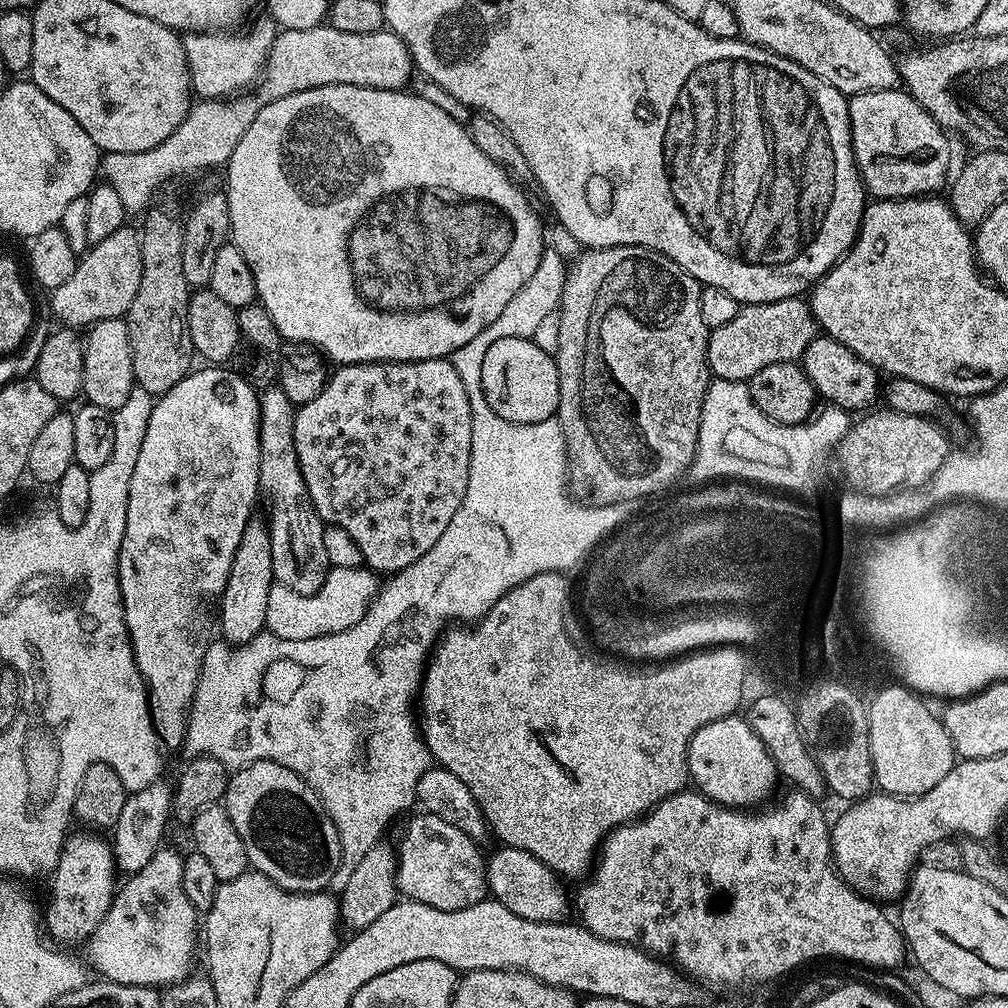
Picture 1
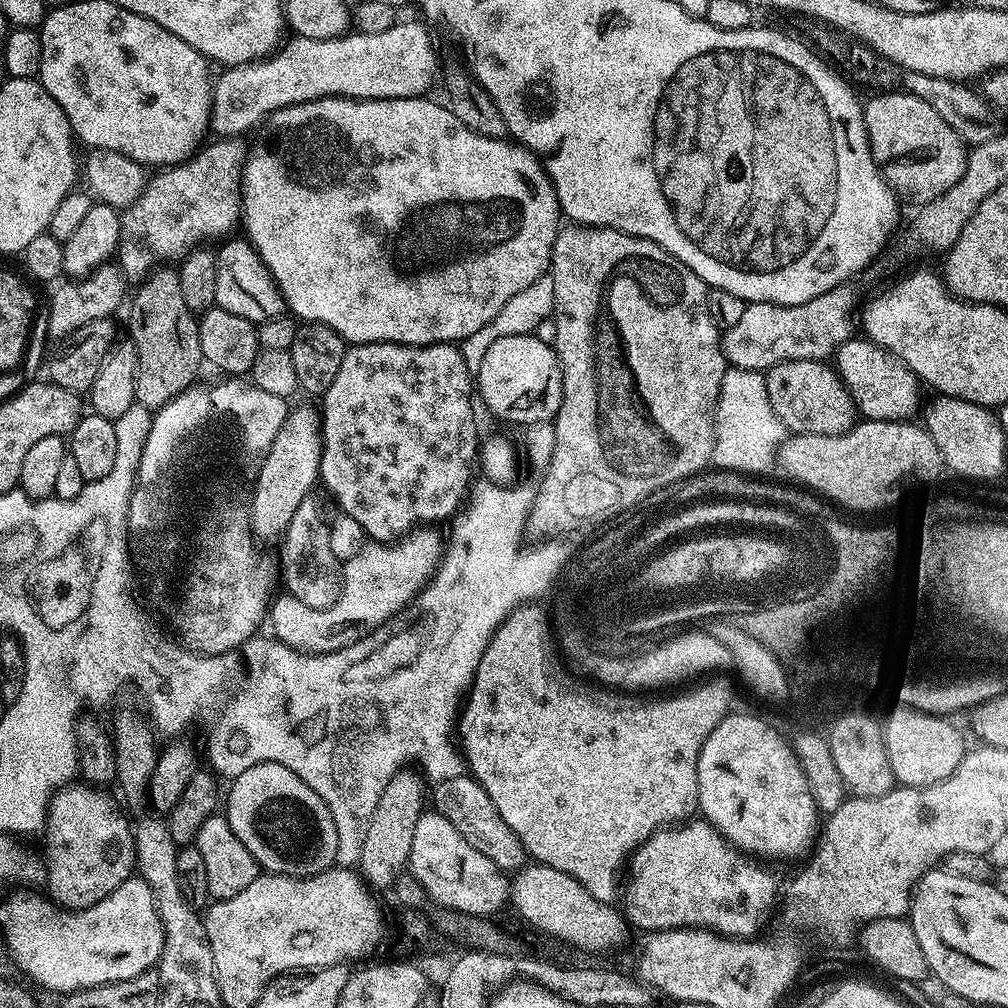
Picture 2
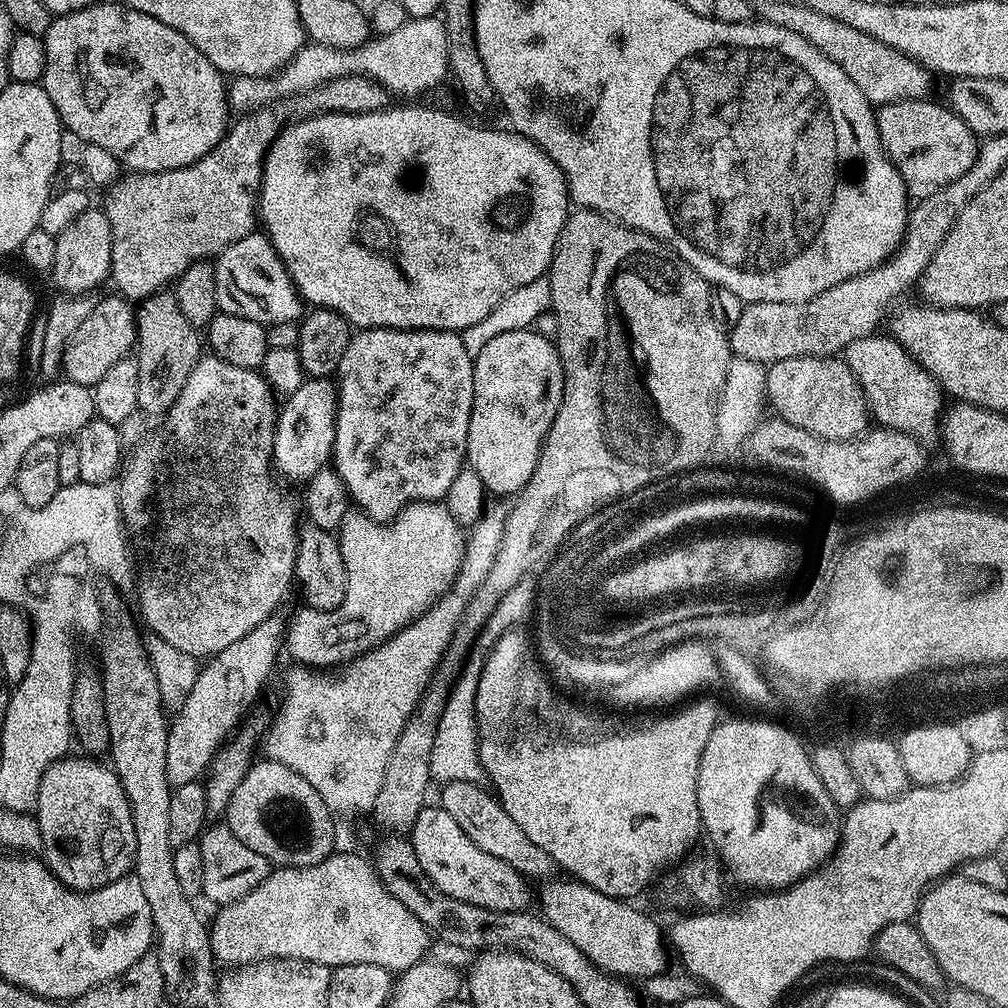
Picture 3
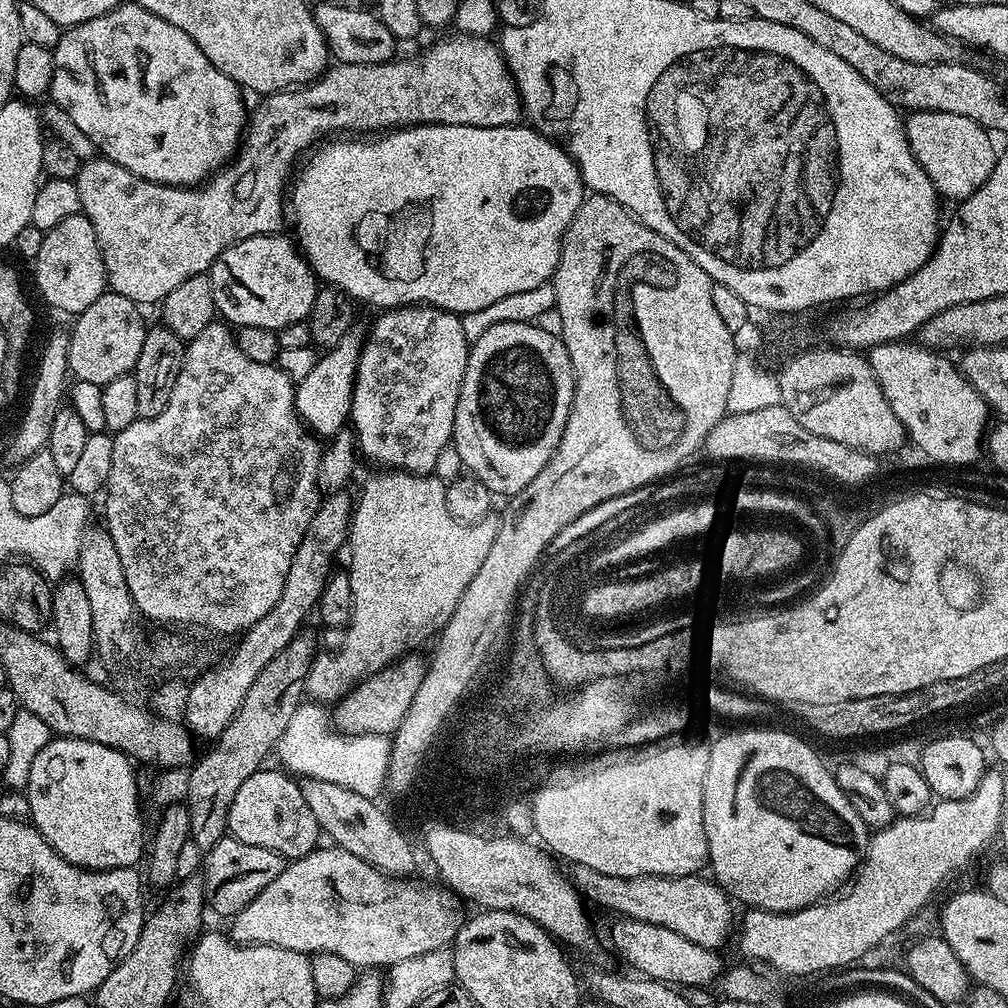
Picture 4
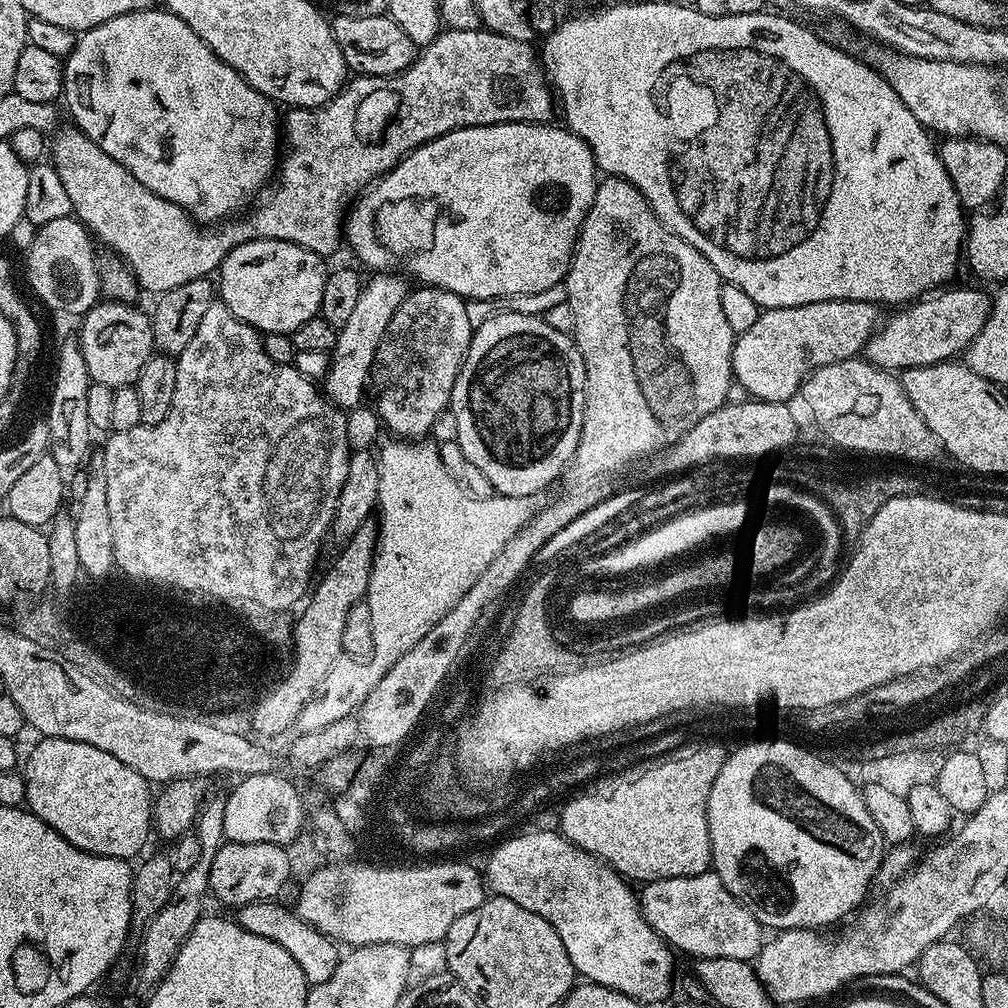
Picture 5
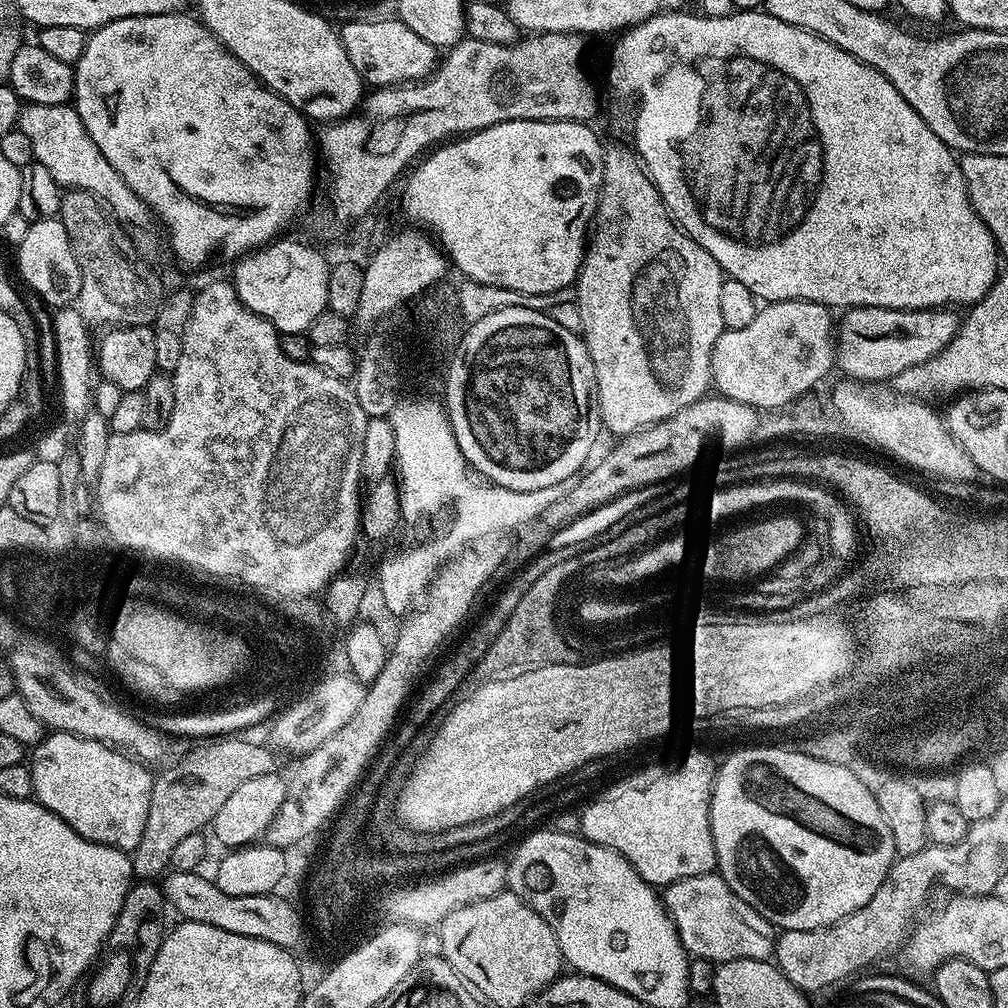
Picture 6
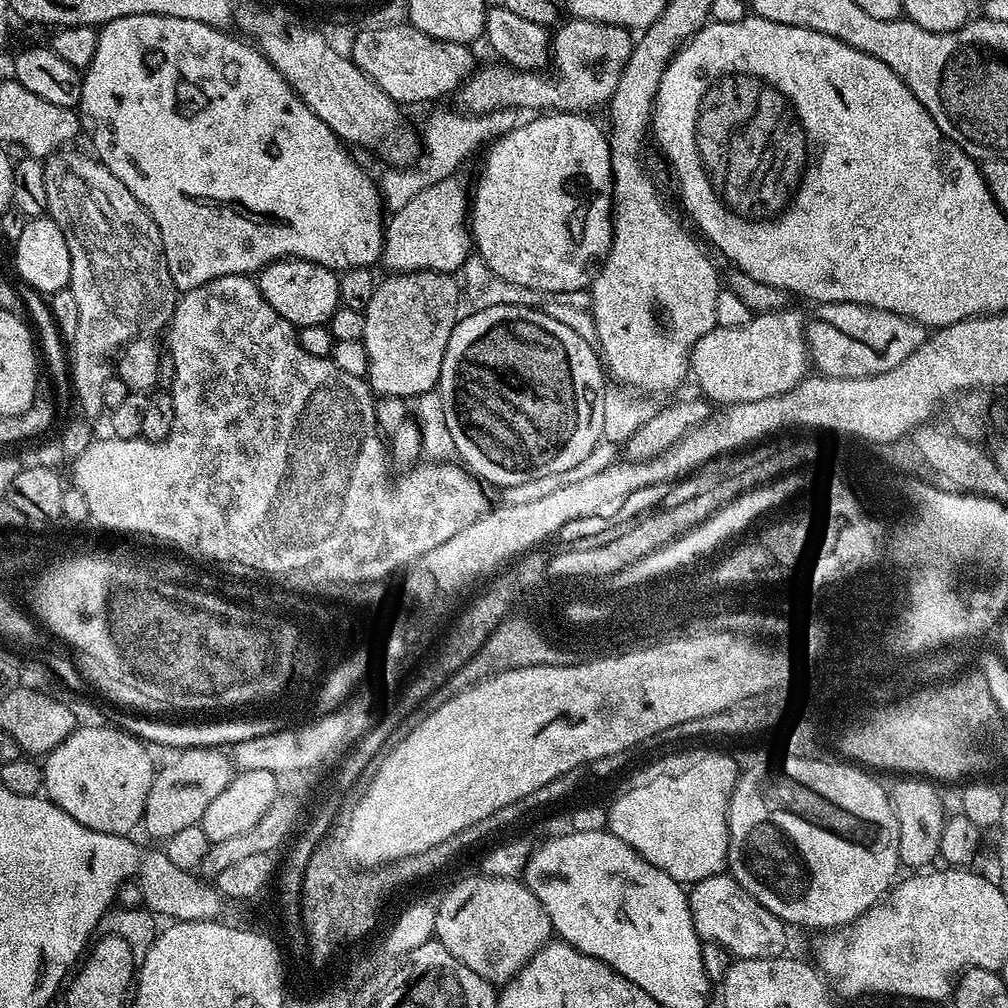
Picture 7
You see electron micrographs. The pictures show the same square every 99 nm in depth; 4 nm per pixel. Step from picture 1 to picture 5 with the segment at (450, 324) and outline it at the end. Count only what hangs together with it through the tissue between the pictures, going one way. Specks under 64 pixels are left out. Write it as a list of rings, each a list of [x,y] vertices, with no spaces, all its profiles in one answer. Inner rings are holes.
[[[545,122],[542,124],[491,124],[490,126],[474,126],[473,128],[459,128],[454,130],[450,134],[442,134],[438,138],[434,138],[430,142],[426,142],[420,148],[414,149],[409,156],[403,156],[398,163],[393,166],[392,169],[386,175],[380,177],[375,184],[371,185],[355,201],[354,207],[349,211],[346,217],[346,223],[342,229],[343,235],[346,237],[346,244],[352,247],[352,252],[365,264],[368,268],[373,268],[371,271],[376,274],[388,274],[401,264],[405,268],[403,271],[407,273],[409,277],[417,276],[419,283],[424,286],[431,286],[433,288],[445,288],[450,290],[454,294],[464,297],[465,301],[469,300],[493,300],[494,298],[502,298],[503,296],[533,296],[539,292],[545,292],[550,290],[556,284],[561,283],[568,275],[568,267],[572,261],[572,251],[576,245],[576,239],[580,237],[580,227],[582,222],[586,218],[586,214],[590,210],[590,206],[594,202],[594,194],[596,193],[596,186],[598,183],[598,169],[596,166],[596,160],[592,157],[592,151],[590,146],[586,146],[586,142],[580,136],[576,135],[575,132],[569,132],[567,128],[563,126],[557,126],[555,123]]]

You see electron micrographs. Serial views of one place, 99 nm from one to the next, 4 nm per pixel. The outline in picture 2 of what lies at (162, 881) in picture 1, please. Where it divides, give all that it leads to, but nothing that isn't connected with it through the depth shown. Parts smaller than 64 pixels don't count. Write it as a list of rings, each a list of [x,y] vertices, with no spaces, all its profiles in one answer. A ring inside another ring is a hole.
[[[139,878],[122,882],[102,902],[89,908],[65,910],[40,894],[20,894],[4,916],[6,932],[13,957],[26,968],[29,974],[40,980],[54,992],[71,994],[84,988],[96,988],[100,984],[113,984],[129,980],[138,974],[155,969],[164,950],[164,924],[156,909],[156,898],[152,887]]]

